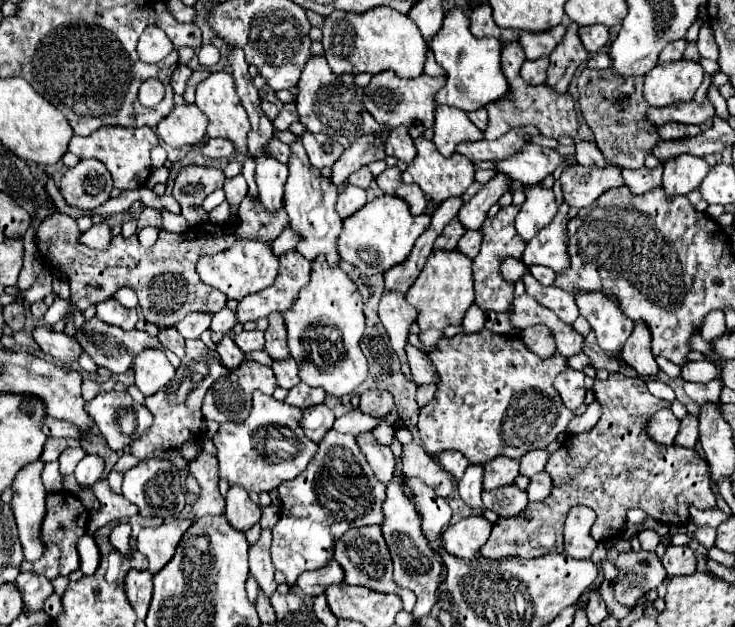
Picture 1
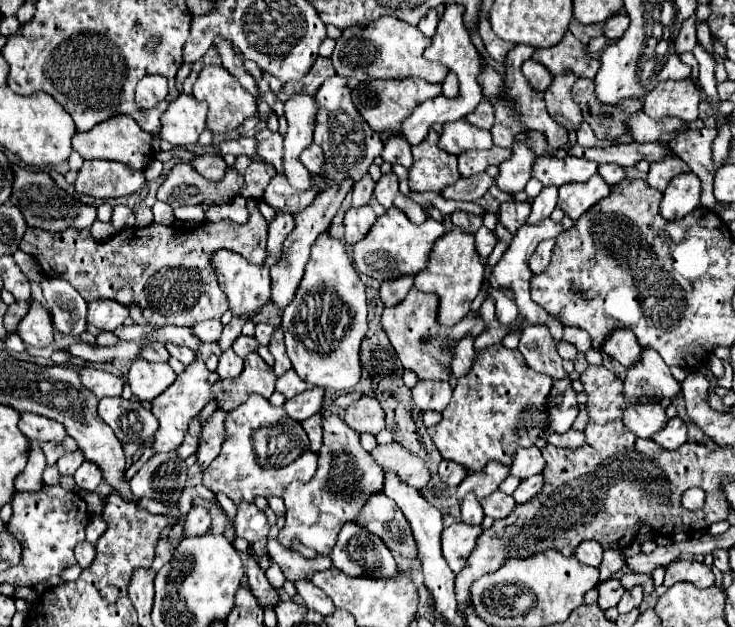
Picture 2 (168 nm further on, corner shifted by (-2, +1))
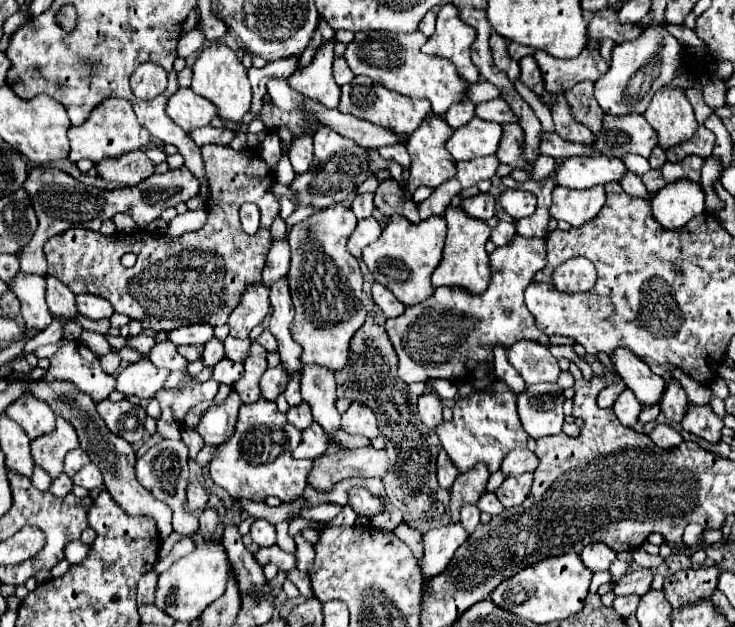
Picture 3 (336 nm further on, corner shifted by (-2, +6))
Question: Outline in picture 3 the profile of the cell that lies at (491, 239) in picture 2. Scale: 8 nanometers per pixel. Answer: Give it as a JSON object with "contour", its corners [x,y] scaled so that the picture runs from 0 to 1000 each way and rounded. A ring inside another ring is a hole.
{"contour":[[[679,351],[676,360],[668,367],[668,386],[673,392],[687,392],[693,389],[693,383],[698,380],[698,370],[701,370],[701,360],[695,354],[687,354],[687,351]]]}

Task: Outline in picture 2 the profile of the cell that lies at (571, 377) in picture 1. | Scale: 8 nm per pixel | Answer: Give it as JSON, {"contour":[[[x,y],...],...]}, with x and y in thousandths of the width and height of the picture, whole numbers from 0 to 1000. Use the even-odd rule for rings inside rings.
{"contour":[[[774,601],[752,611],[744,643],[744,662],[744,691],[769,691],[777,684],[777,675],[785,665],[785,630],[777,620]]]}

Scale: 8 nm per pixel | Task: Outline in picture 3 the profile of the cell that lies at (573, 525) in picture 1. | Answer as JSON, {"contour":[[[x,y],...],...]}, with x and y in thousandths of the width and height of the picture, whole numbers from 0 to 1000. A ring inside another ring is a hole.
{"contour":[[[807,864],[799,868],[790,880],[790,893],[793,900],[804,909],[804,912],[815,912],[815,909],[829,909],[831,896],[837,893],[837,880],[823,871],[820,864]]]}

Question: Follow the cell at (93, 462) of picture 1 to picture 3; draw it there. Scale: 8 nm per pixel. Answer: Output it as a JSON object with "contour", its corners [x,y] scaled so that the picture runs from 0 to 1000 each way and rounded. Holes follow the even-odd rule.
{"contour":[[[118,740],[113,743],[102,759],[99,759],[99,769],[118,778],[118,781],[127,781],[127,778],[135,778],[140,772],[140,759],[135,753],[135,746],[129,740]]]}

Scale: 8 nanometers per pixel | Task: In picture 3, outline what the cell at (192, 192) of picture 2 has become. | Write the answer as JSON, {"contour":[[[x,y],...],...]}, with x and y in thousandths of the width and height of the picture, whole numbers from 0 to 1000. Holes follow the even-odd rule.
{"contour":[[[42,268],[34,293],[34,306],[39,309],[42,329],[50,341],[53,360],[50,370],[45,373],[42,386],[31,396],[31,405],[26,408],[29,415],[29,431],[34,437],[50,437],[61,440],[64,437],[64,418],[56,411],[56,392],[75,373],[83,373],[94,364],[121,364],[121,367],[135,367],[137,354],[143,348],[154,348],[159,338],[176,341],[189,364],[203,360],[208,351],[216,348],[219,335],[238,329],[244,322],[254,322],[257,316],[265,316],[271,306],[271,287],[252,268],[241,271],[227,271],[224,278],[208,278],[200,287],[189,290],[181,300],[159,300],[159,303],[137,303],[127,297],[113,297],[94,278],[78,271],[78,268]]]}

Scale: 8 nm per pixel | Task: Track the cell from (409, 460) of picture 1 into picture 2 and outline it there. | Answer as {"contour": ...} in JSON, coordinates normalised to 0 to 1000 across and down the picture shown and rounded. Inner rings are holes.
{"contour":[[[540,707],[516,710],[505,719],[505,726],[521,754],[537,754],[548,770],[565,780],[573,780],[584,770],[584,748],[578,745],[578,735],[559,726]]]}

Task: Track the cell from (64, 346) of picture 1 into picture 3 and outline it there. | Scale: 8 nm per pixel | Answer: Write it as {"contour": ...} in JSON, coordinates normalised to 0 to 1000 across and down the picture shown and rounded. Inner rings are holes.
{"contour":[[[29,434],[15,450],[15,463],[29,482],[29,507],[37,526],[59,530],[69,514],[69,494],[61,478],[61,443]]]}

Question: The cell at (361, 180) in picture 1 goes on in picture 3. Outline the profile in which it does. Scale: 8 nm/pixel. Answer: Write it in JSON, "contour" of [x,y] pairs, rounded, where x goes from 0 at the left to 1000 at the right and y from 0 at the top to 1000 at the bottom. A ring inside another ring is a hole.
{"contour":[[[499,306],[499,309],[486,309],[483,319],[480,319],[480,325],[478,325],[478,335],[480,335],[480,341],[483,341],[488,351],[505,344],[507,332],[510,332],[510,325],[507,325],[507,309],[505,309],[505,306]]]}

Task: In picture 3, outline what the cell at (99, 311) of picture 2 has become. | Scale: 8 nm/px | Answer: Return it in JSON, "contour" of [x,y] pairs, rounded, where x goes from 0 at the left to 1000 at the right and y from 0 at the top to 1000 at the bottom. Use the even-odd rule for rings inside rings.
{"contour":[[[105,472],[105,494],[107,501],[127,510],[151,507],[154,501],[154,488],[148,488],[148,482],[135,472]]]}

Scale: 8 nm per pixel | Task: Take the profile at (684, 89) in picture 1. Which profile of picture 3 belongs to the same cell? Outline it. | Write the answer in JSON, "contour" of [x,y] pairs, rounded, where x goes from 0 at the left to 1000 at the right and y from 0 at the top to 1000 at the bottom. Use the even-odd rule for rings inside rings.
{"contour":[[[905,137],[894,144],[878,175],[878,188],[894,207],[897,233],[902,239],[940,220],[948,207],[943,172],[932,156],[929,140]]]}

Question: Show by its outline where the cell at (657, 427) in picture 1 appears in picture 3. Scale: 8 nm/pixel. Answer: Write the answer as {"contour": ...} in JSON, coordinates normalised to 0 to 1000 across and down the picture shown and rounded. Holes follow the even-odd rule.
{"contour":[[[856,619],[834,644],[834,657],[848,679],[864,679],[869,673],[869,660],[875,657],[875,651],[878,648],[867,638],[867,632]]]}

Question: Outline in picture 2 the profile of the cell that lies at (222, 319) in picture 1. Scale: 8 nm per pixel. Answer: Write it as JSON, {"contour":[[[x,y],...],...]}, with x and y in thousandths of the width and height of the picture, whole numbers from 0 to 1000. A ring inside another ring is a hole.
{"contour":[[[295,509],[287,512],[273,512],[263,522],[263,534],[268,534],[268,541],[273,541],[273,547],[290,547],[298,541],[303,528],[303,515]]]}

